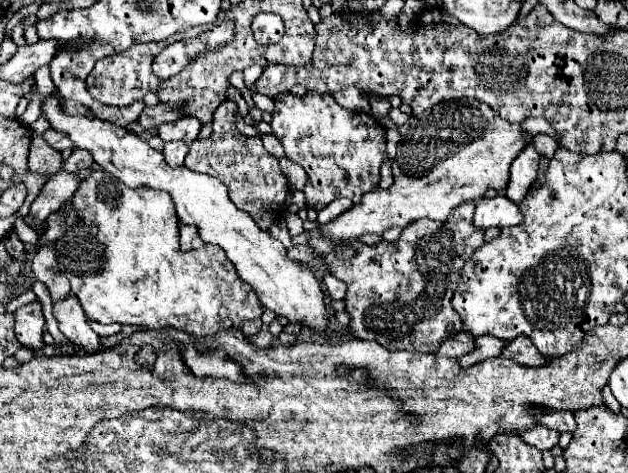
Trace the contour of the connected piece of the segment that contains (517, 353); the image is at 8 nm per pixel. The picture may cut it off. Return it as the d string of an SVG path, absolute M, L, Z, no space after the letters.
M517 337L517 339L509 341L509 345L503 349L501 355L511 359L511 361L515 361L515 363L521 363L521 365L541 365L541 363L547 363L547 357L543 357L537 351L537 347L533 347L533 341L525 339L525 337Z

